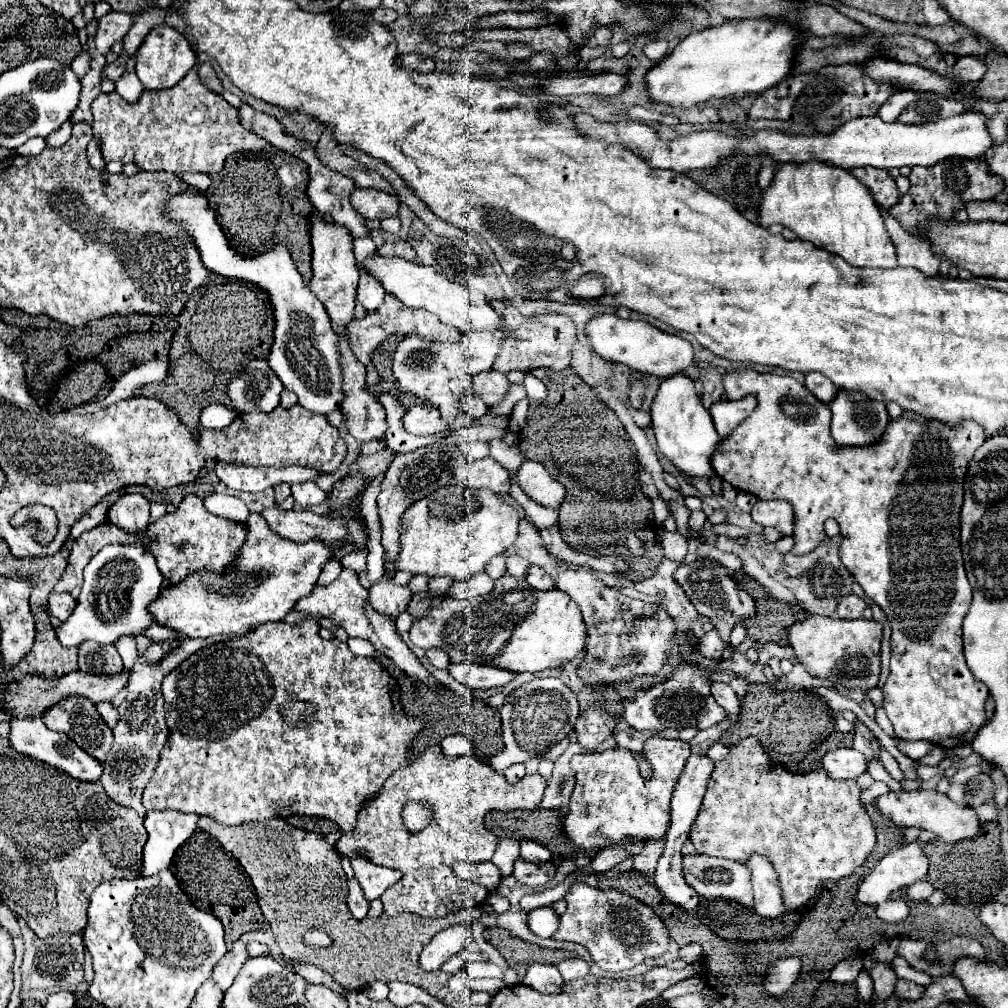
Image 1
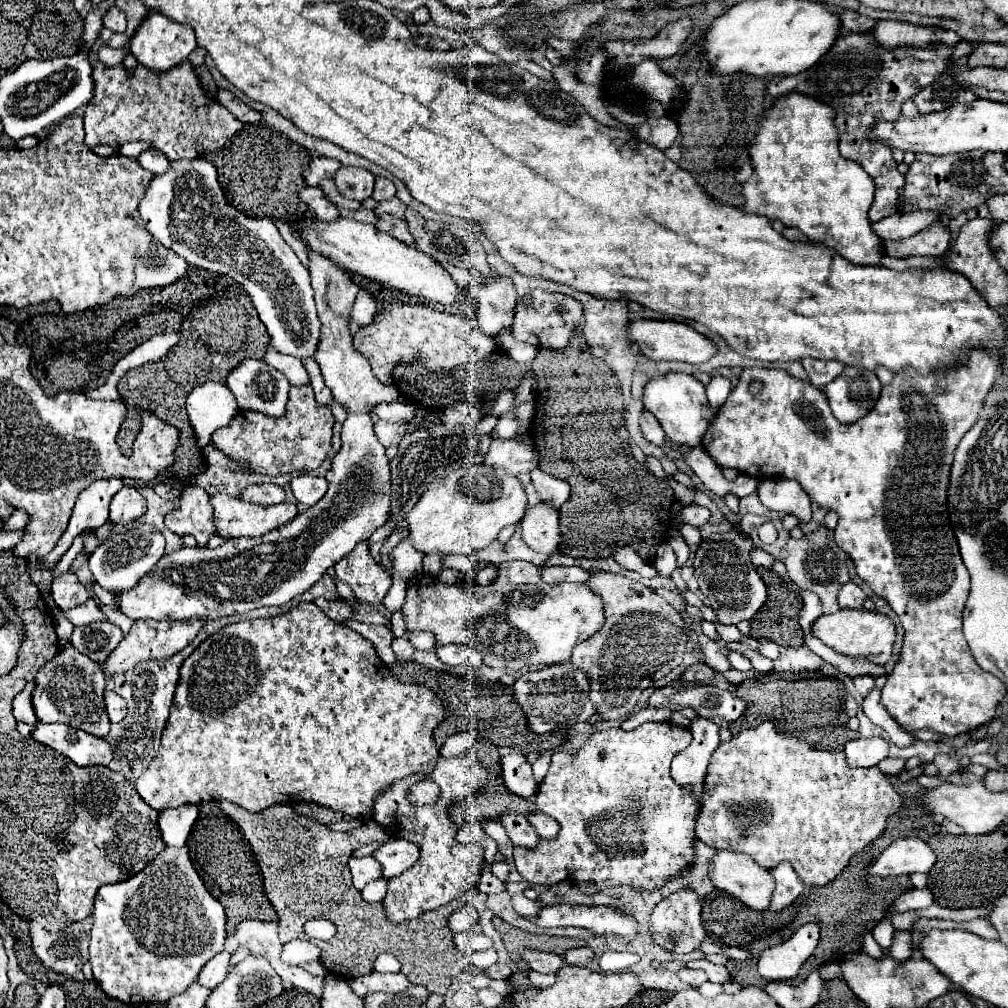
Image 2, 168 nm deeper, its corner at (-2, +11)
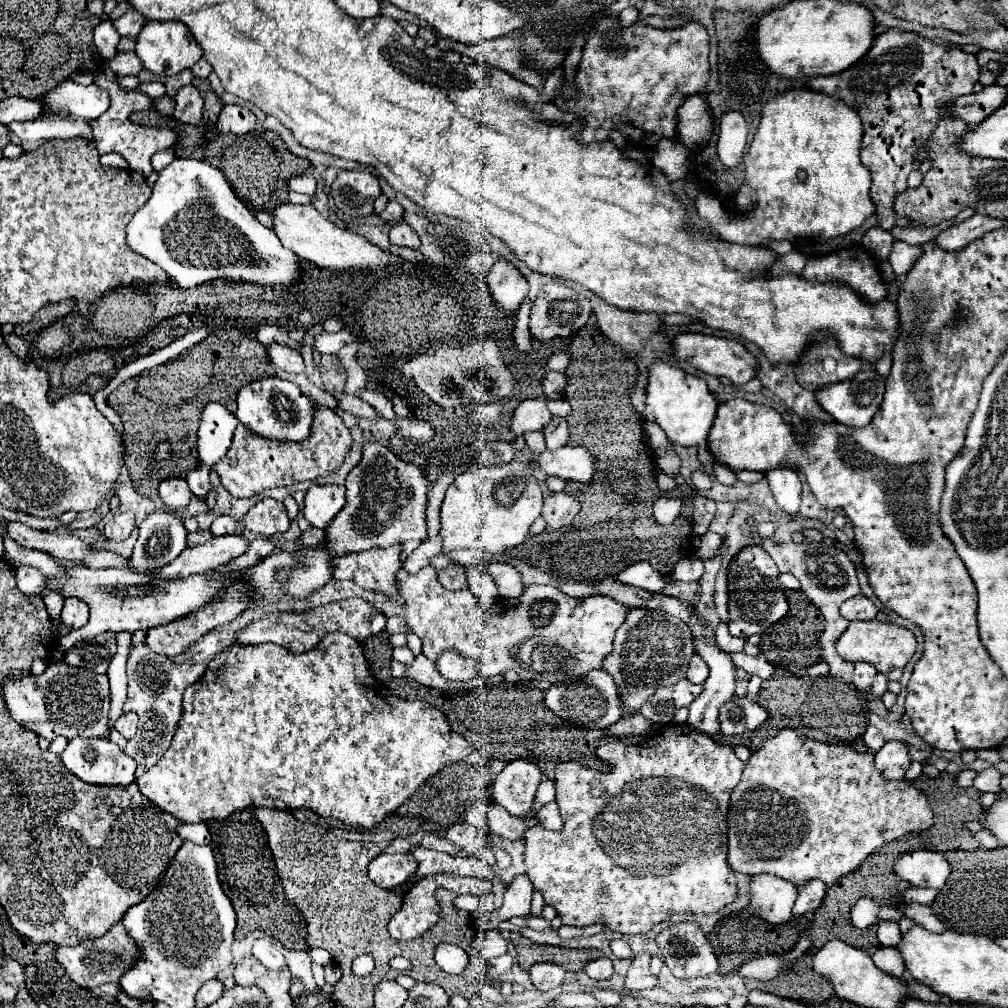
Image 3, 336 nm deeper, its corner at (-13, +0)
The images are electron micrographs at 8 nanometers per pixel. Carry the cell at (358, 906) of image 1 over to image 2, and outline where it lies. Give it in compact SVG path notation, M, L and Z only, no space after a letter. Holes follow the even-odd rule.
M372 855L366 857L352 857L350 859L350 871L352 871L352 879L354 879L354 887L362 891L362 887L368 881L374 881L378 877L382 877L382 869L378 869L378 861L374 861Z

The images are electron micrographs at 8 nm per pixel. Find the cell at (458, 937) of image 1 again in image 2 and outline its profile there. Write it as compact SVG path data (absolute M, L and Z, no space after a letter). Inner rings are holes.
M464 905L450 915L448 925L452 933L462 933L462 931L468 931L476 921L478 921L478 911L472 905Z

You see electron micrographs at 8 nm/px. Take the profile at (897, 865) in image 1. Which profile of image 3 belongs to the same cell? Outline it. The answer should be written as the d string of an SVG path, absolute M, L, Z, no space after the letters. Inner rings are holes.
M915 850L903 854L895 862L895 874L913 886L941 888L947 882L951 868L943 854L931 850Z

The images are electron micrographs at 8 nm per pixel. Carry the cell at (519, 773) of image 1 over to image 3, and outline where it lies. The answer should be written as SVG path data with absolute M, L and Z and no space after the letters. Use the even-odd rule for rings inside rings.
M527 760L509 762L495 778L493 800L509 814L523 816L535 804L535 792L541 784L541 770Z

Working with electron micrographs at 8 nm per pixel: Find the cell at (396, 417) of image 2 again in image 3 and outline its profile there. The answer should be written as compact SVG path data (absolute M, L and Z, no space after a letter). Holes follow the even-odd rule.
M339 394L339 408L353 414L353 416L359 416L359 418L369 418L369 420L379 420L381 414L371 406L367 404L365 400L357 398L357 396L347 396L347 394Z

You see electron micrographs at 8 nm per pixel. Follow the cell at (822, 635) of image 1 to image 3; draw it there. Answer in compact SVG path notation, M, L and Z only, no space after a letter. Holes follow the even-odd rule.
M871 620L871 622L851 622L849 628L837 638L835 644L837 652L841 654L841 658L849 660L849 662L869 662L873 664L879 672L887 674L893 668L905 668L911 660L911 656L917 650L917 642L911 630L901 628L897 624L887 624L887 622L879 622L879 620Z

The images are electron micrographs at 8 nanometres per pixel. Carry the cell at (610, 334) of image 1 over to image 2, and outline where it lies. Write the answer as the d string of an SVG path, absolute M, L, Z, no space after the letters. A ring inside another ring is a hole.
M640 319L628 325L628 335L630 339L640 347L640 351L648 359L672 359L672 361L684 361L684 363L706 363L718 353L718 345L706 339L702 333L692 329L686 323L676 323L676 321L650 321L650 319Z

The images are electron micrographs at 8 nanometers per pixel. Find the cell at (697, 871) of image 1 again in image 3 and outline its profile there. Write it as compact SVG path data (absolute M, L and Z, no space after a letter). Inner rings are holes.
M757 874L749 882L749 906L769 924L785 924L791 920L791 908L797 898L797 886L773 876Z

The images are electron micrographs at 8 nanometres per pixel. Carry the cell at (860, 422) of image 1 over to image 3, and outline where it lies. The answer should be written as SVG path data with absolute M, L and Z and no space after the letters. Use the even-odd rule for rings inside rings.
M861 370L851 380L845 380L841 384L831 384L829 388L823 388L815 396L835 422L847 426L867 426L875 416L875 412L879 410L883 394L885 394L885 378L879 376L875 370Z

